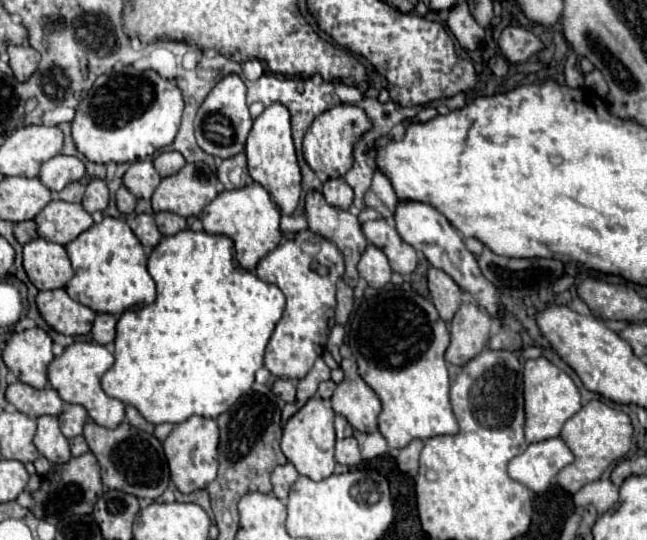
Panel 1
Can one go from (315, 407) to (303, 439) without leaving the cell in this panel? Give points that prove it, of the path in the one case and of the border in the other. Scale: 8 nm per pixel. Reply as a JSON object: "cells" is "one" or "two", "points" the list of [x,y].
{"cells":"one","points":[[315,418],[303,436]]}

